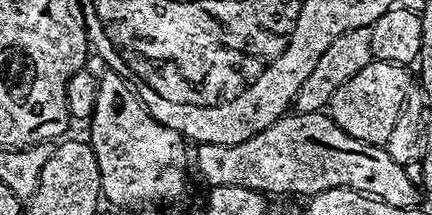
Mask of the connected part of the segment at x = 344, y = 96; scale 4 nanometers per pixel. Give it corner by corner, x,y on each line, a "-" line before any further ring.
373,61
358,72
358,76
350,76
338,92
334,92
330,103
330,116
350,136
375,146
383,146
390,136
398,116
402,112
402,104
409,90
413,89
414,78
408,75
408,66
399,66
397,62

